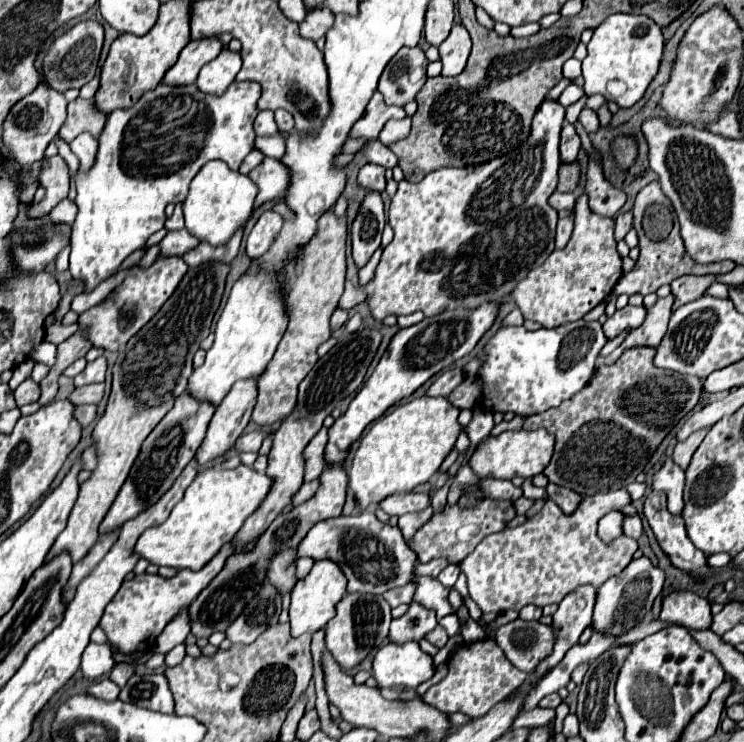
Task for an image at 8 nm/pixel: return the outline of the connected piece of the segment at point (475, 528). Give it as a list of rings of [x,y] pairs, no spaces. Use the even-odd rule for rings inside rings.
[[[484,498],[480,504],[476,504],[472,508],[462,508],[458,504],[454,504],[454,506],[446,504],[442,510],[434,512],[434,516],[432,516],[432,508],[424,508],[422,512],[414,512],[414,514],[404,514],[398,522],[398,528],[402,530],[404,536],[412,536],[412,532],[416,532],[408,540],[408,546],[410,546],[410,550],[414,550],[418,554],[418,560],[422,564],[426,564],[434,558],[440,558],[440,556],[448,558],[450,564],[460,564],[480,544],[480,540],[484,536],[504,530],[506,522],[512,520],[514,516],[516,516],[516,512],[514,512],[512,502]]]

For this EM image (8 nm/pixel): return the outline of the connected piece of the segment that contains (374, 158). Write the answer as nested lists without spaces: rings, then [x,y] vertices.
[[[378,140],[368,142],[368,144],[362,148],[362,152],[366,154],[368,162],[380,164],[380,166],[384,166],[384,168],[388,168],[388,170],[392,170],[392,168],[398,164],[398,162],[396,162],[394,152],[390,152],[390,148],[388,148],[388,146],[384,146],[384,144],[382,144],[382,142],[378,142]]]

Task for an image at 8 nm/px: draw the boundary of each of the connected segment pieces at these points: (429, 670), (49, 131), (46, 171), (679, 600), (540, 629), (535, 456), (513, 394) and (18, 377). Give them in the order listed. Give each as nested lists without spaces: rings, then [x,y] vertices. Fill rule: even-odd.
[[[388,642],[376,652],[372,674],[378,680],[380,688],[402,684],[416,690],[422,682],[434,676],[432,656],[424,654],[418,642]]]
[[[38,84],[38,88],[32,94],[22,98],[8,112],[4,122],[4,144],[10,148],[10,152],[16,156],[20,164],[34,164],[34,160],[44,158],[44,150],[54,140],[54,136],[58,134],[60,126],[66,120],[66,106],[68,106],[68,100],[64,98],[64,94],[44,84]]]
[[[60,156],[46,158],[46,168],[42,168],[42,180],[40,184],[46,188],[46,196],[38,204],[30,204],[28,218],[44,218],[52,212],[54,206],[62,202],[62,198],[68,196],[70,190],[70,178],[68,178],[68,166]]]
[[[676,590],[664,596],[660,620],[680,624],[692,630],[704,630],[704,628],[710,628],[710,622],[712,622],[710,604],[706,598],[690,590]]]
[[[518,618],[498,628],[496,640],[516,668],[532,672],[548,656],[554,644],[554,630],[536,620],[526,622]]]
[[[544,428],[534,430],[534,432],[508,430],[496,438],[490,436],[482,440],[470,458],[470,466],[478,474],[478,478],[486,478],[486,476],[500,478],[500,480],[512,480],[514,476],[532,478],[548,466],[552,452],[554,452],[554,436],[546,432]]]
[[[570,322],[558,328],[540,328],[526,330],[524,326],[502,326],[482,348],[480,360],[482,366],[478,370],[478,380],[482,382],[482,404],[490,412],[514,412],[516,416],[532,416],[546,412],[550,408],[560,406],[572,394],[576,394],[592,376],[598,352],[606,344],[606,336],[602,332],[600,322]]]
[[[26,360],[26,362],[22,362],[22,364],[14,370],[14,376],[12,376],[12,380],[10,380],[10,388],[12,388],[12,390],[16,390],[18,384],[22,384],[26,378],[30,378],[32,366],[34,366],[34,362],[32,362],[32,360]]]

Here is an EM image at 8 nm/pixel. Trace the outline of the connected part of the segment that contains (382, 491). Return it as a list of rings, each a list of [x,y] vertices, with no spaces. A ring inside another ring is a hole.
[[[422,396],[400,404],[376,420],[360,440],[360,448],[356,450],[348,472],[348,488],[352,490],[360,510],[376,508],[376,504],[392,492],[410,492],[428,482],[462,432],[462,426],[456,420],[458,414],[458,408],[450,406],[446,398]]]

